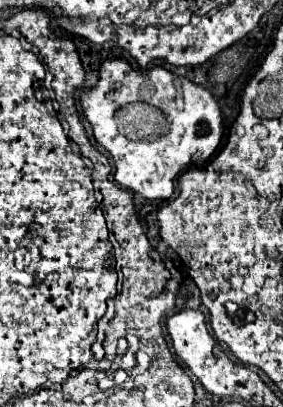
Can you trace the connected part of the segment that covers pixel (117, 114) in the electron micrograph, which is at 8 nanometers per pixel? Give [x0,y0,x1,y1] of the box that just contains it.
[80,58,222,200]

